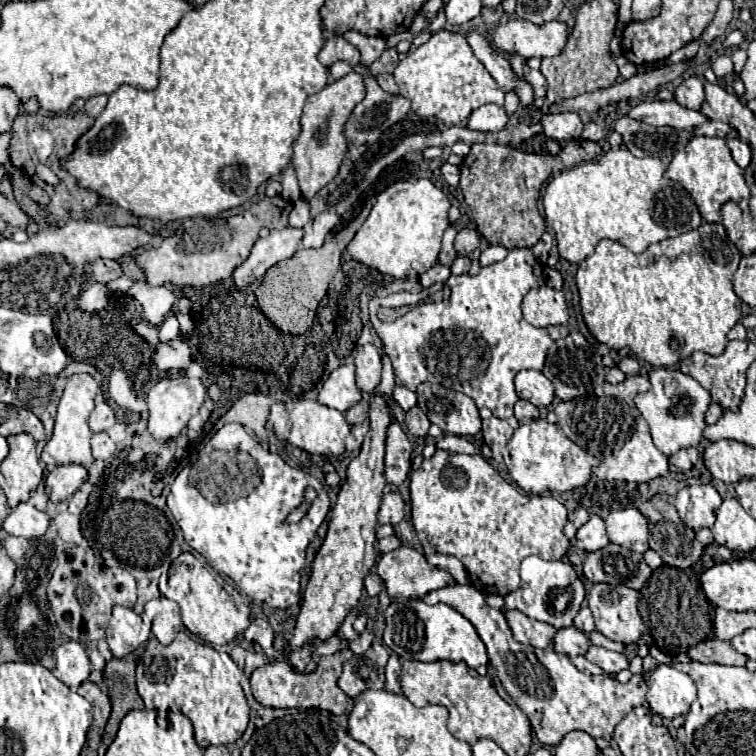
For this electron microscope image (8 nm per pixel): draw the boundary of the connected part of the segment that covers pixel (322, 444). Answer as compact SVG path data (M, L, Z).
M293 398L287 404L273 404L271 406L271 422L276 437L287 441L309 454L321 456L339 456L345 452L345 438L349 436L349 424L345 416L329 406L323 406L317 400Z

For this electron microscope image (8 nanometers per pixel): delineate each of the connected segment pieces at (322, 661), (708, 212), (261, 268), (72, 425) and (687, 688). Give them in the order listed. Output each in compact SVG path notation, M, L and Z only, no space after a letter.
M349 650L339 652L335 656L315 656L315 662L319 664L313 674L299 674L291 668L287 660L281 660L277 664L267 664L259 670L253 672L251 676L251 690L253 696L259 704L271 706L271 708L321 708L329 710L331 714L343 714L347 708L347 696L345 692L337 686L337 680L341 676L343 664L351 658L353 654Z
M693 136L687 146L673 154L673 160L665 172L667 178L679 182L695 200L701 218L705 222L719 222L721 220L721 206L727 200L737 202L743 210L749 210L749 186L745 184L743 170L733 162L731 152L723 138L709 138L709 136Z
M283 228L271 230L267 238L259 238L249 254L249 258L235 268L231 290L241 290L253 280L259 280L273 264L291 258L297 252L297 246L303 238L303 230L299 228Z
M73 374L65 386L65 392L61 396L61 402L57 406L57 416L55 416L55 430L51 440L45 444L41 452L41 460L47 464L47 468L53 466L63 466L63 464L83 464L85 468L91 466L93 456L91 456L91 430L87 426L87 418L93 410L93 398L97 394L99 386L89 374Z
M659 664L653 672L649 672L647 686L647 702L651 710L669 720L685 716L691 702L697 698L697 688L691 676L669 664Z

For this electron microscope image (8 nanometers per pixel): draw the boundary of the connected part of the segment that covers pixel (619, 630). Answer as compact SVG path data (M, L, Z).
M593 584L587 604L595 618L595 628L613 642L637 644L643 636L643 620L637 610L639 592L627 586Z

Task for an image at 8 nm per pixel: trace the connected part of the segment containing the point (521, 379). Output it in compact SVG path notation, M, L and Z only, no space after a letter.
M521 370L515 376L515 388L517 396L523 400L529 400L537 408L549 406L553 402L553 384L543 376L539 370Z

